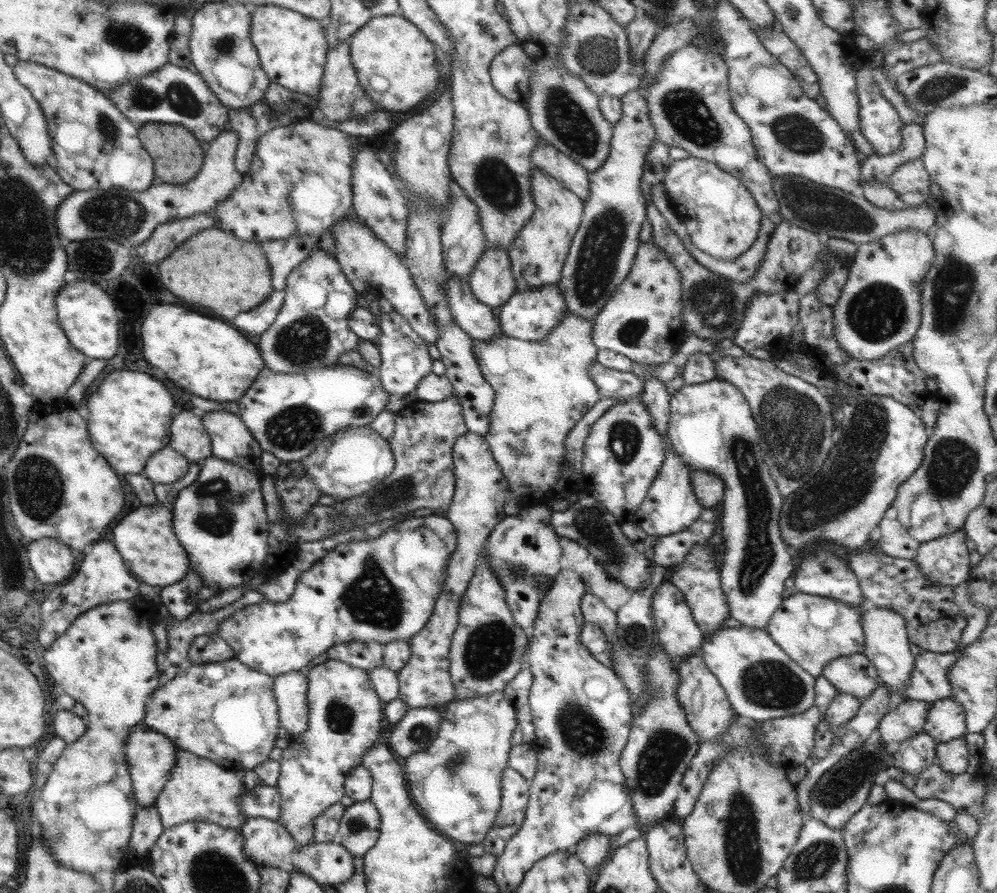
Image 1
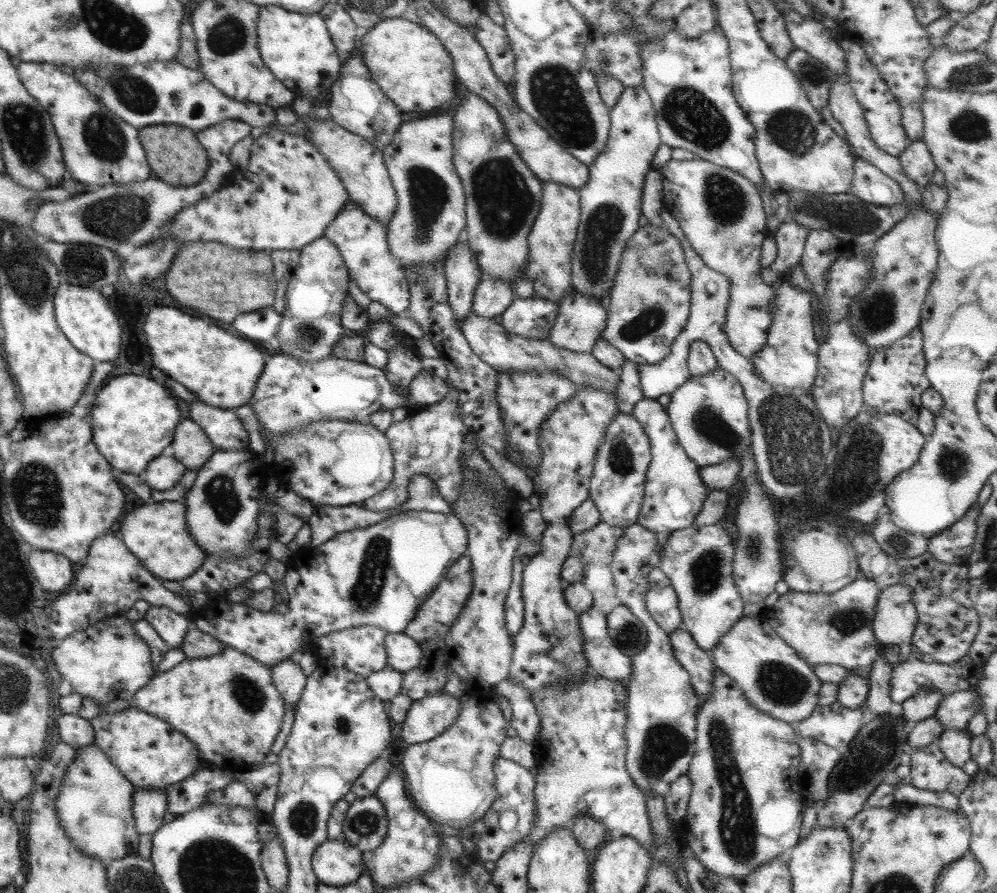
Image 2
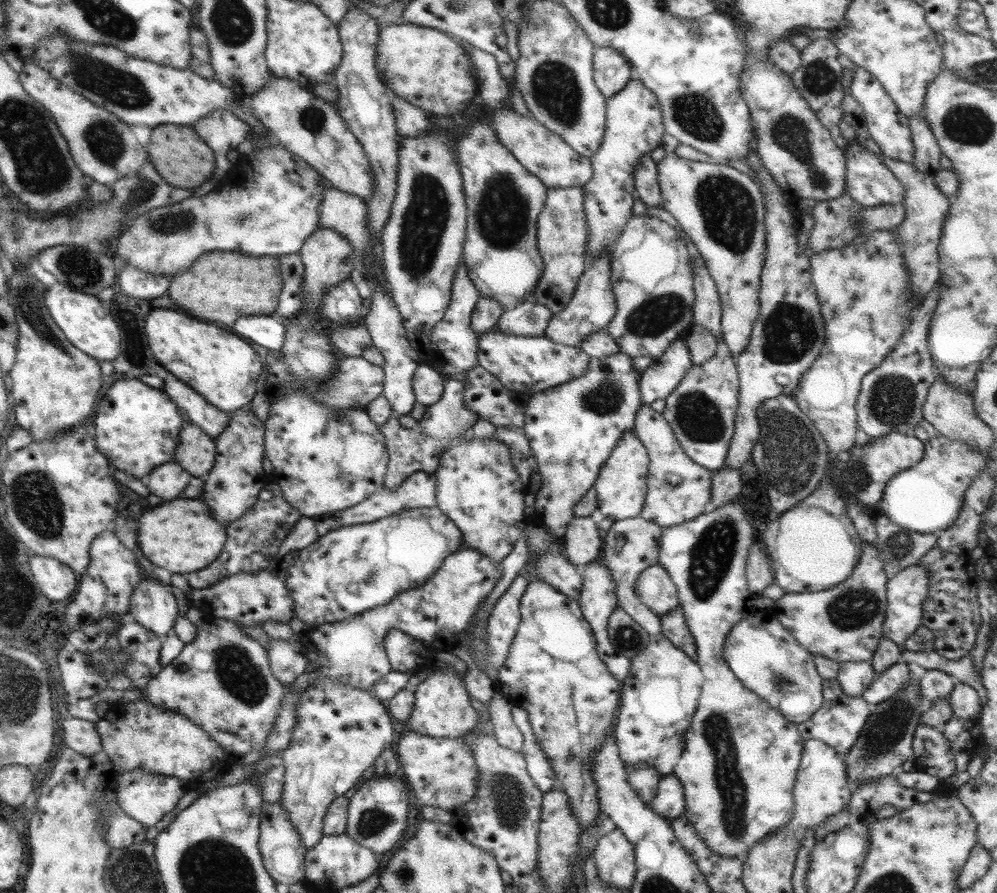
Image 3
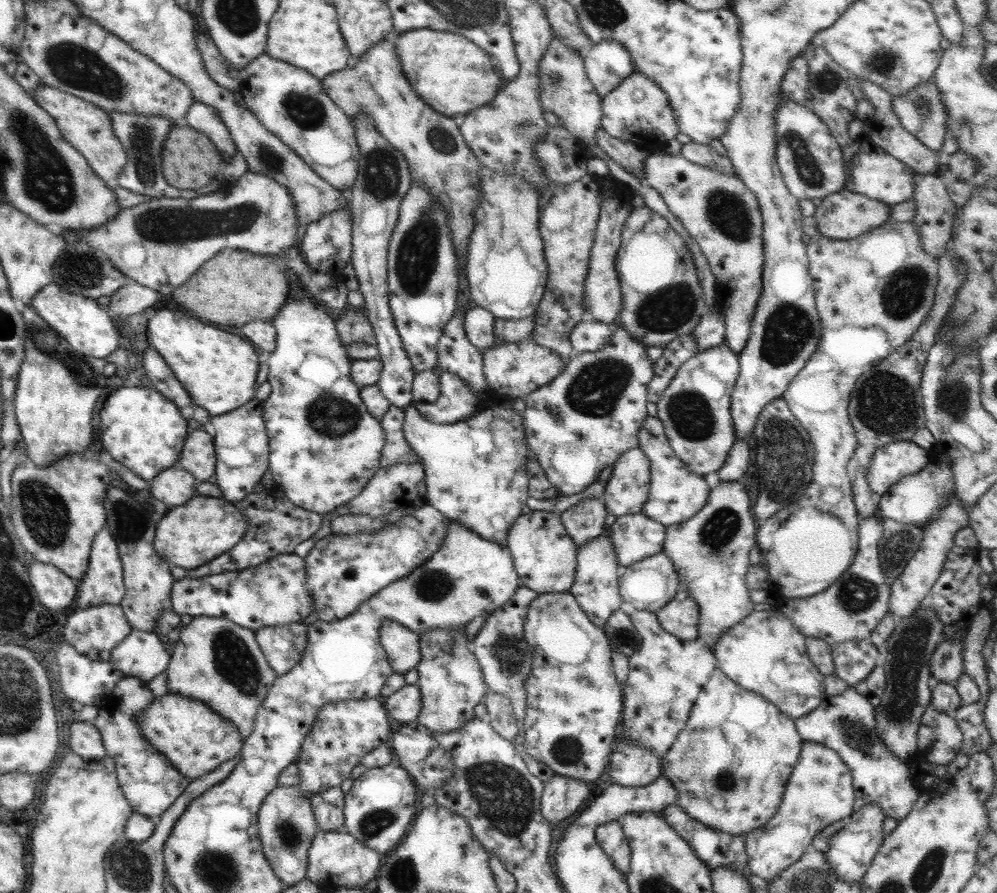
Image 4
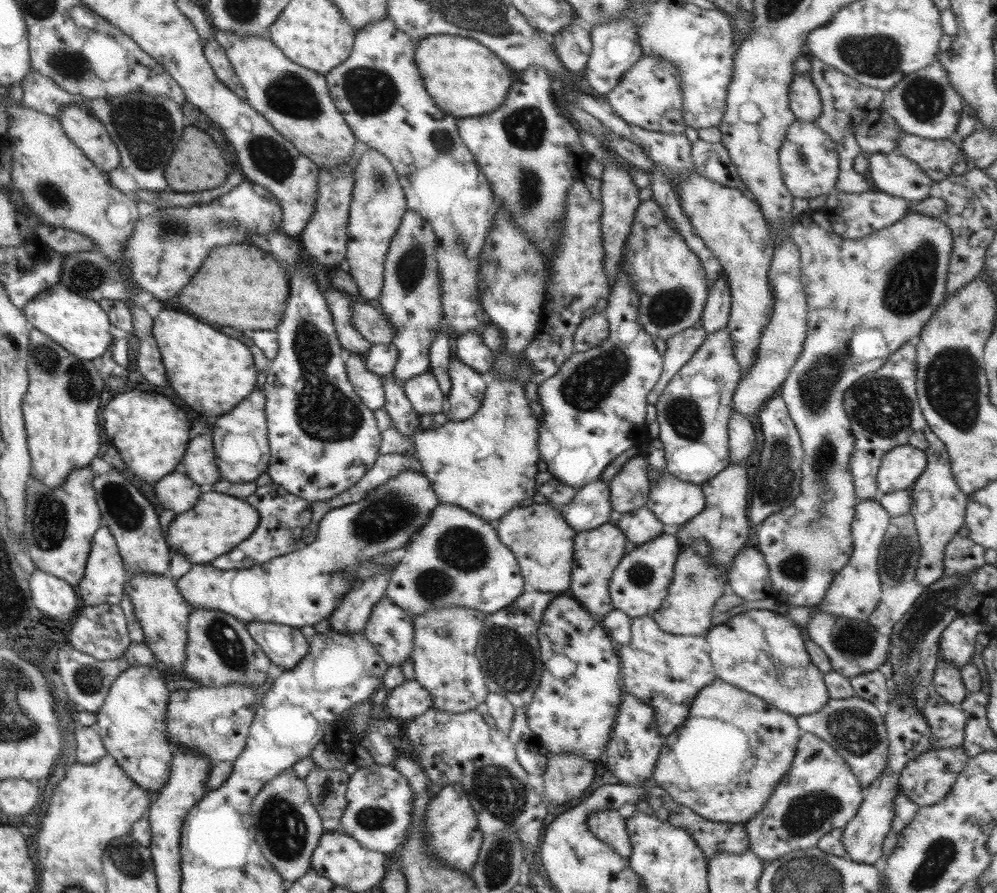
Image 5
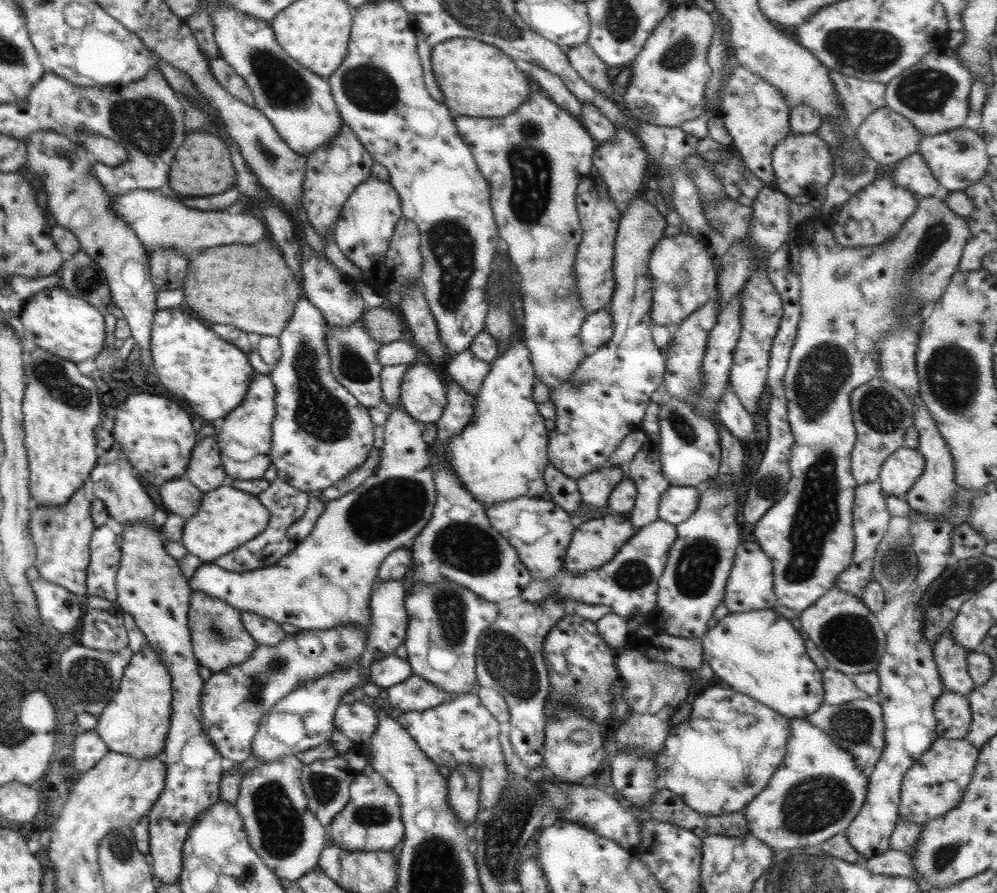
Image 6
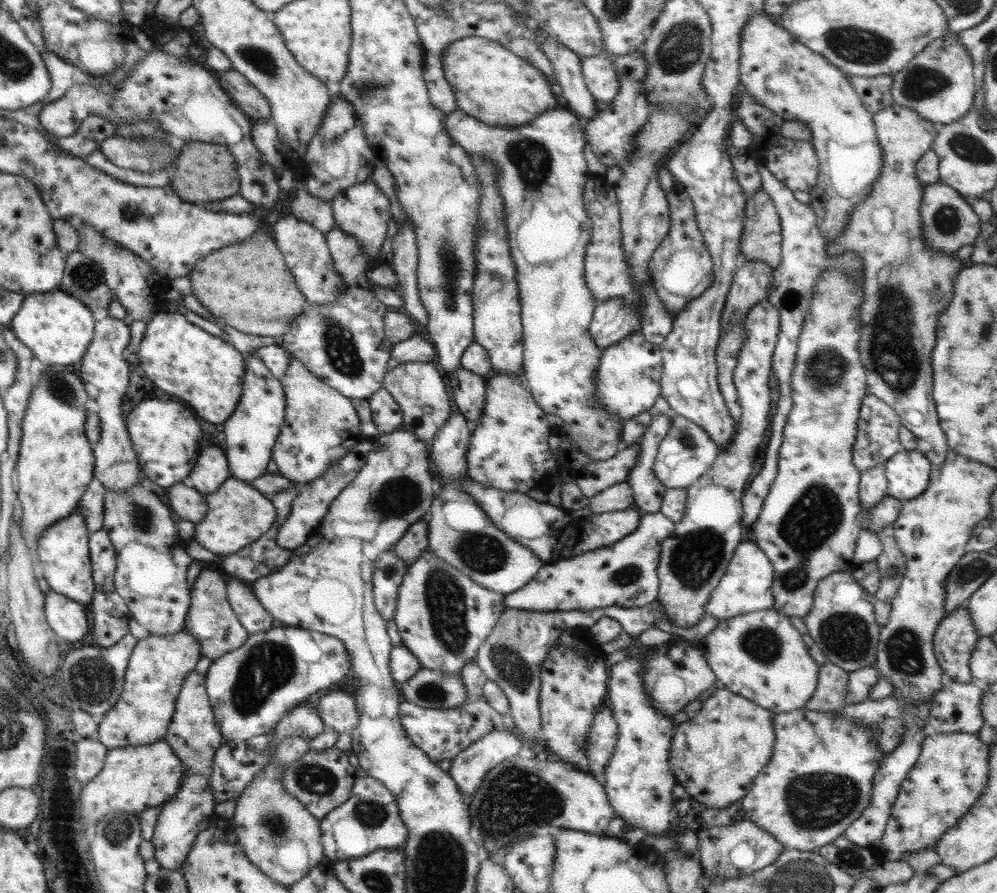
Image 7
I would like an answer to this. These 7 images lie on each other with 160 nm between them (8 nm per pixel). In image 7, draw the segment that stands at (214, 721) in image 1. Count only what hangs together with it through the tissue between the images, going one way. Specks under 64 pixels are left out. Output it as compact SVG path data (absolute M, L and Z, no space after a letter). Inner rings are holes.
M201 569L201 573L196 577L193 589L191 589L191 606L185 626L192 632L194 639L198 641L201 654L208 656L212 661L231 650L236 650L246 642L247 631L242 628L236 613L229 604L227 575L221 569Z

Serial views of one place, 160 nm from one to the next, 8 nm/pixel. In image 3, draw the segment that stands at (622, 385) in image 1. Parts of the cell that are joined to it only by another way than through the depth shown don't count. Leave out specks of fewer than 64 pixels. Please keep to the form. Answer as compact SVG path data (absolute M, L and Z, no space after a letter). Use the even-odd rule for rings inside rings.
M497 328L478 334L478 365L498 378L500 384L514 396L517 394L532 395L536 390L542 391L552 386L562 385L572 379L584 377L590 357L580 347L565 346L546 337L519 337L506 334Z

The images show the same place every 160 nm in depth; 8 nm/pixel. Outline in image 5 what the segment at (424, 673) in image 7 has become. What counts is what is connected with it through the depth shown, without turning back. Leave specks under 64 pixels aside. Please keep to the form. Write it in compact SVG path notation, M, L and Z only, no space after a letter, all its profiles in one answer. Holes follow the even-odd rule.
M414 679L390 689L385 702L391 716L402 720L416 718L432 707L430 693Z

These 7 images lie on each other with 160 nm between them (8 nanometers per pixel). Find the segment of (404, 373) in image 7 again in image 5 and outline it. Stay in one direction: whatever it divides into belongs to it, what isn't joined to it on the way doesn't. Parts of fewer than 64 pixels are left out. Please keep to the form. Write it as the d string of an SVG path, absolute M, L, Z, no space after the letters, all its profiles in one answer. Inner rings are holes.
M430 372L410 378L402 388L413 410L420 416L436 415L446 411L446 398L442 395L436 378Z

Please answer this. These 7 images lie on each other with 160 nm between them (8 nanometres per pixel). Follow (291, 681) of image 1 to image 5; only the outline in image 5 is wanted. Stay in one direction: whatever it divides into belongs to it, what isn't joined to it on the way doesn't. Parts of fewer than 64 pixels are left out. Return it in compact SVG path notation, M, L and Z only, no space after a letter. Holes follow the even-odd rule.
M255 620L246 629L270 662L283 670L294 668L308 652L309 643L298 628Z

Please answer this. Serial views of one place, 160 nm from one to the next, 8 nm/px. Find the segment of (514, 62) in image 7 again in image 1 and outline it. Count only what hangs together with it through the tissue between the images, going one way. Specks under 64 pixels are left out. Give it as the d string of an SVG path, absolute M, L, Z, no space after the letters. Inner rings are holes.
M395 15L372 17L346 40L357 79L364 92L376 106L384 111L406 112L418 106L428 94L434 92L441 80L436 66L438 46L407 18ZM372 76L382 76L388 82L386 91L375 90L370 85Z

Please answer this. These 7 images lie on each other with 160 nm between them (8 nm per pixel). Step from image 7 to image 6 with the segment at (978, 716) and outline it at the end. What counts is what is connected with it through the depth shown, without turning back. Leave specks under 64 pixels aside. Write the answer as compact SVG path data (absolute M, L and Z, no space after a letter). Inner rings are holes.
M945 690L933 705L937 735L950 740L964 739L972 722L971 708L966 697Z

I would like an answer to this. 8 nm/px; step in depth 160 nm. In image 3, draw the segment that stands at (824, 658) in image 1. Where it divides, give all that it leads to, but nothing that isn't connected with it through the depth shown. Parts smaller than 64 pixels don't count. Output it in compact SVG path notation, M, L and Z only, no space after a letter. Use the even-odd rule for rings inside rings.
M864 542L863 553L852 574L841 584L828 590L807 593L784 593L772 606L772 614L782 626L792 631L792 635L808 652L825 656L836 662L864 662L871 664L874 651L882 639L882 625L887 609L887 582L885 562L875 545Z

